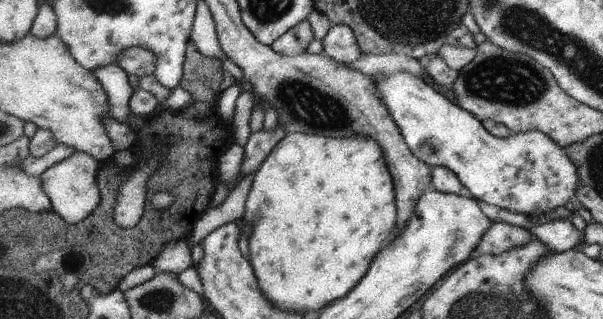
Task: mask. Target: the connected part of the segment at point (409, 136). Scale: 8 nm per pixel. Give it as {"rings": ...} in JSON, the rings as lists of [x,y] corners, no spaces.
{"rings":[[[392,72],[389,76],[376,77],[372,84],[410,151],[428,167],[445,167],[456,174],[465,193],[476,201],[481,200],[499,209],[505,208],[530,217],[534,210],[541,213],[563,206],[568,199],[574,200],[575,189],[579,187],[575,165],[563,152],[564,149],[542,132],[512,133],[504,139],[494,137],[470,112],[452,104],[430,84],[426,84],[422,77],[418,78],[410,72]]]}

